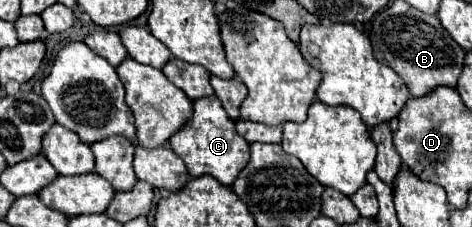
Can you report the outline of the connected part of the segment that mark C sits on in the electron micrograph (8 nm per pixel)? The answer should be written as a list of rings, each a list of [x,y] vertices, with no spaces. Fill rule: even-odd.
[[[215,95],[193,99],[193,113],[189,121],[171,135],[169,147],[177,157],[183,159],[191,177],[211,175],[223,185],[231,185],[239,171],[249,161],[249,143],[235,131],[235,121],[223,111],[223,105]]]

